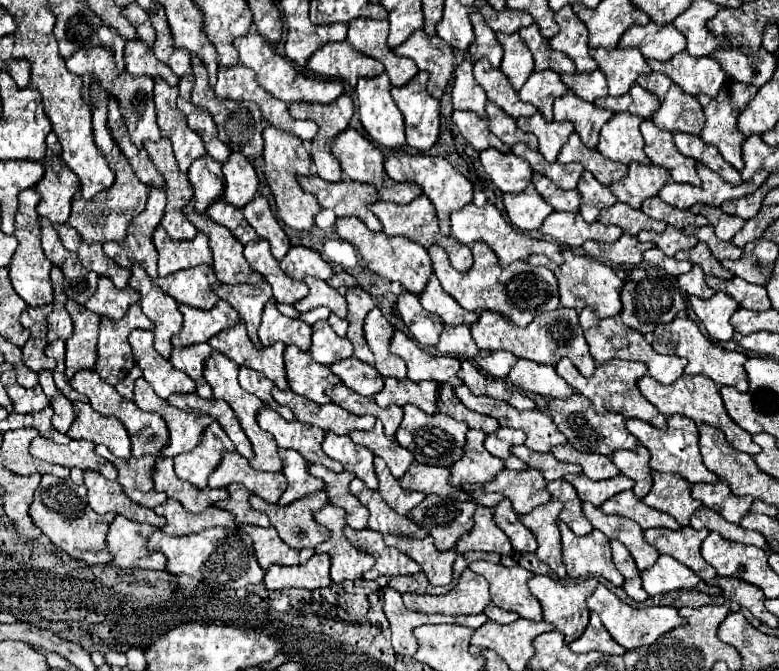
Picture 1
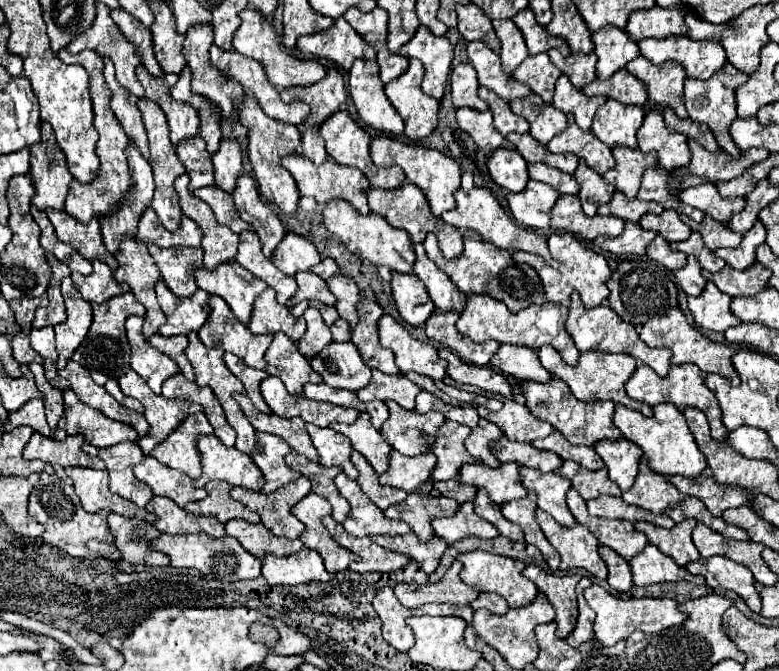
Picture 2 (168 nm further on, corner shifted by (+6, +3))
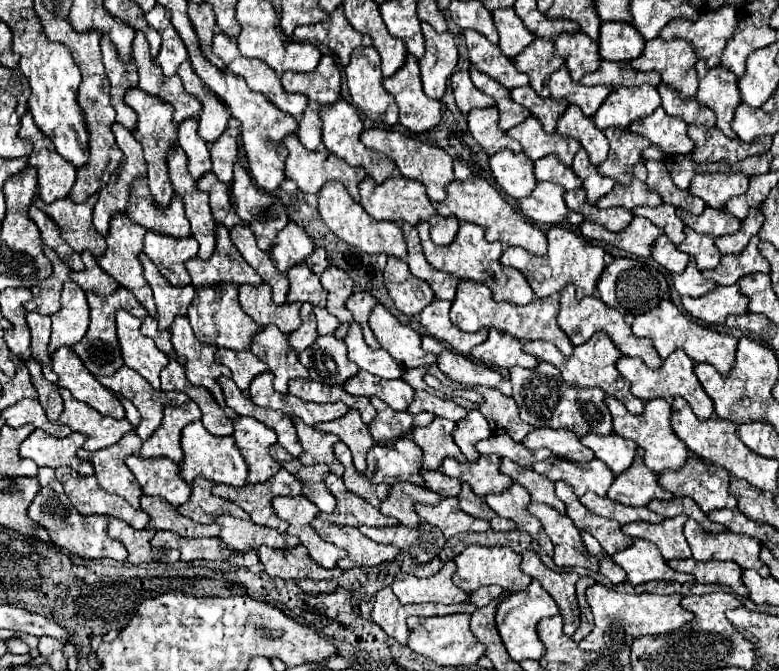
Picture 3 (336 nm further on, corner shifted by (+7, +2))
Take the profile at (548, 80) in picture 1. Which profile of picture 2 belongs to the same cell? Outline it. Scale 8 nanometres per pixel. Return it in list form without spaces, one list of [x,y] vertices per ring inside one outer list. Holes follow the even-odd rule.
[[[529,55],[515,71],[513,79],[527,83],[533,93],[537,93],[545,103],[551,103],[553,87],[563,73],[549,61],[549,55]]]

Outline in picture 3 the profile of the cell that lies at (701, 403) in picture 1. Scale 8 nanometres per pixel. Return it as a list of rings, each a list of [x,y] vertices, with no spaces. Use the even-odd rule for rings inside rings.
[[[674,350],[672,356],[668,356],[664,360],[664,364],[658,368],[658,370],[652,370],[648,368],[640,358],[632,358],[632,356],[622,356],[616,364],[618,372],[630,382],[630,392],[640,398],[642,402],[648,402],[652,398],[664,398],[664,400],[672,400],[674,396],[682,396],[692,412],[700,418],[700,420],[708,420],[710,416],[714,416],[714,406],[712,406],[712,400],[710,396],[704,392],[704,388],[700,386],[698,378],[694,376],[694,362],[688,358],[688,354],[684,350]]]

